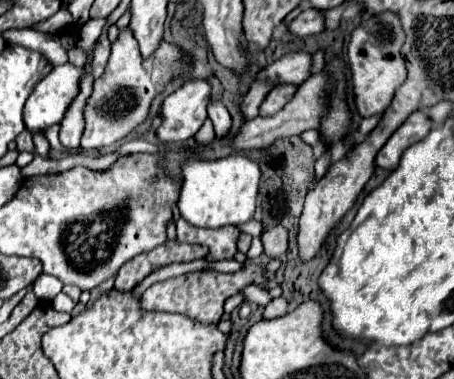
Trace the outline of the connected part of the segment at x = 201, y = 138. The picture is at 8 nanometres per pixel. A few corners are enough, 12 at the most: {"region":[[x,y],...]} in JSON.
{"region":[[212,120],[202,124],[196,134],[196,144],[204,146],[214,136]]}

